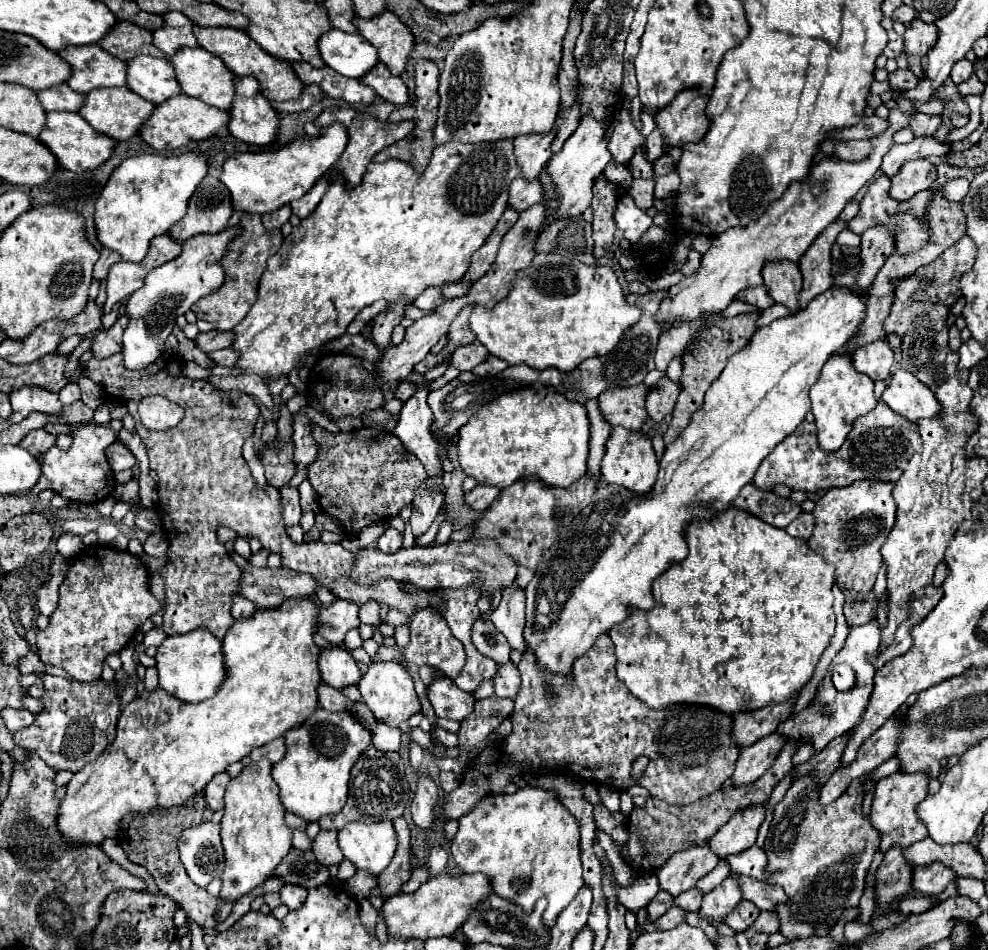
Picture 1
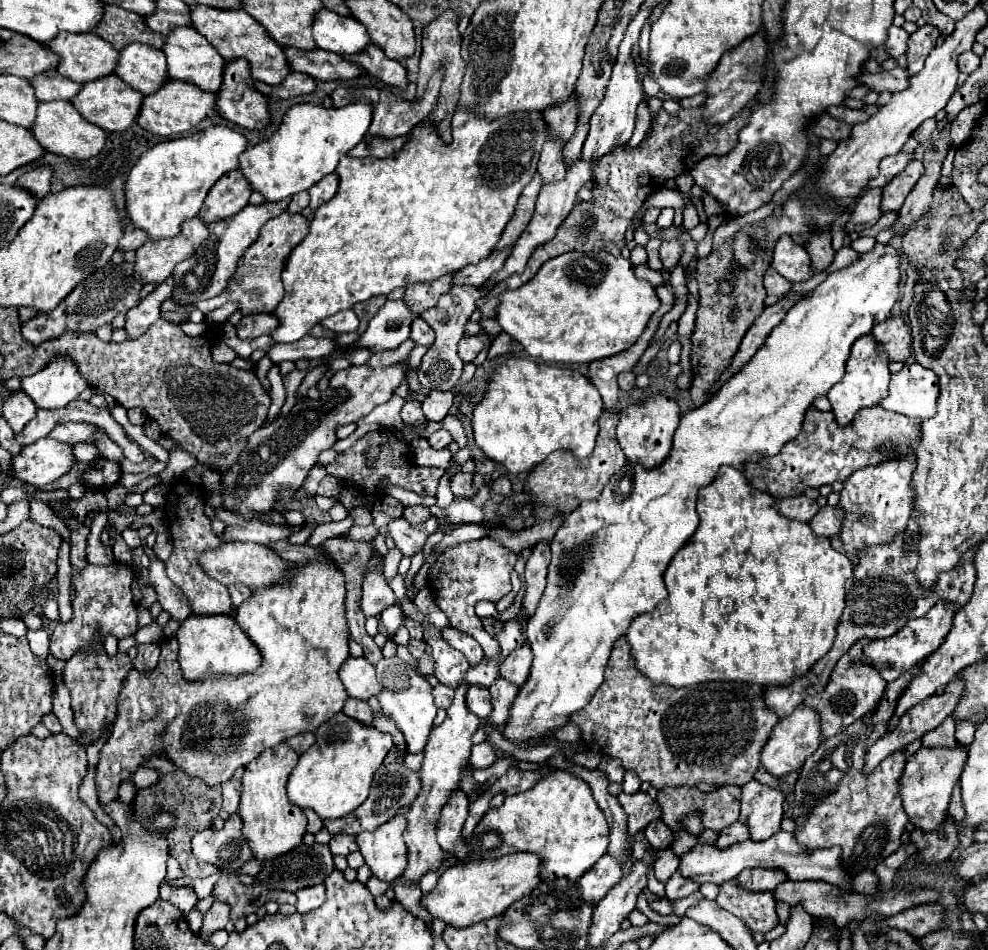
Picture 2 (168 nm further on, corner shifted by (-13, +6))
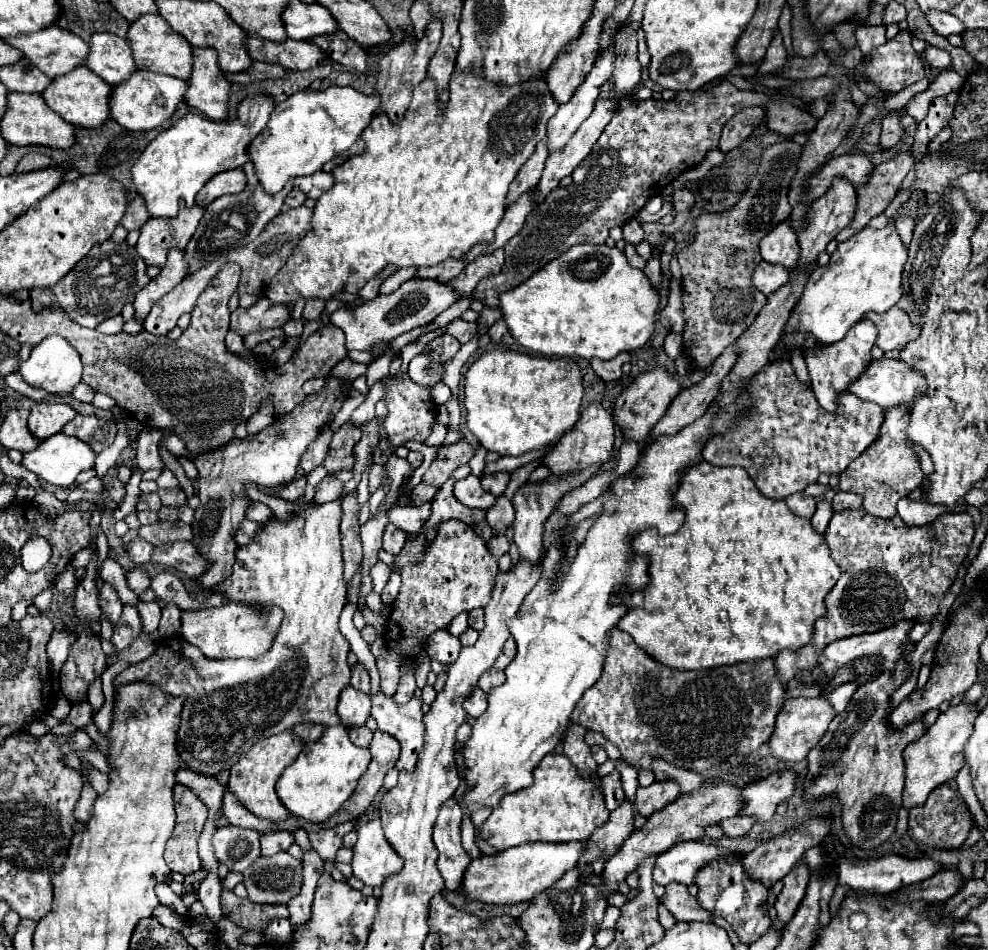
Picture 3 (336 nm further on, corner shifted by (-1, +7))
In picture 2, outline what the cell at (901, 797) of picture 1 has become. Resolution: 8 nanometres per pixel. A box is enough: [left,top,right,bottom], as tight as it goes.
[901,744,967,832]

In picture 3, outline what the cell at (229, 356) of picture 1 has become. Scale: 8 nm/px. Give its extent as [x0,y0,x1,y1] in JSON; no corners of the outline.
[330,279,457,351]

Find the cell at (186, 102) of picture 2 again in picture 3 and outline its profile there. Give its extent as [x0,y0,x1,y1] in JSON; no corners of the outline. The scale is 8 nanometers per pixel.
[109,69,187,131]

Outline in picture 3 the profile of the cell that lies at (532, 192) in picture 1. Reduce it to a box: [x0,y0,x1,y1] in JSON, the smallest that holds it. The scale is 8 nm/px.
[547,47,613,153]

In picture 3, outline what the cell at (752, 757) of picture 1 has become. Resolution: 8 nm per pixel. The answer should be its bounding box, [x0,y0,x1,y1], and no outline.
[769,697,833,763]

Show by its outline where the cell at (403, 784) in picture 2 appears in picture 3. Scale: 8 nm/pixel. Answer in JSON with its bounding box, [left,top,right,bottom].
[309,817,361,859]

